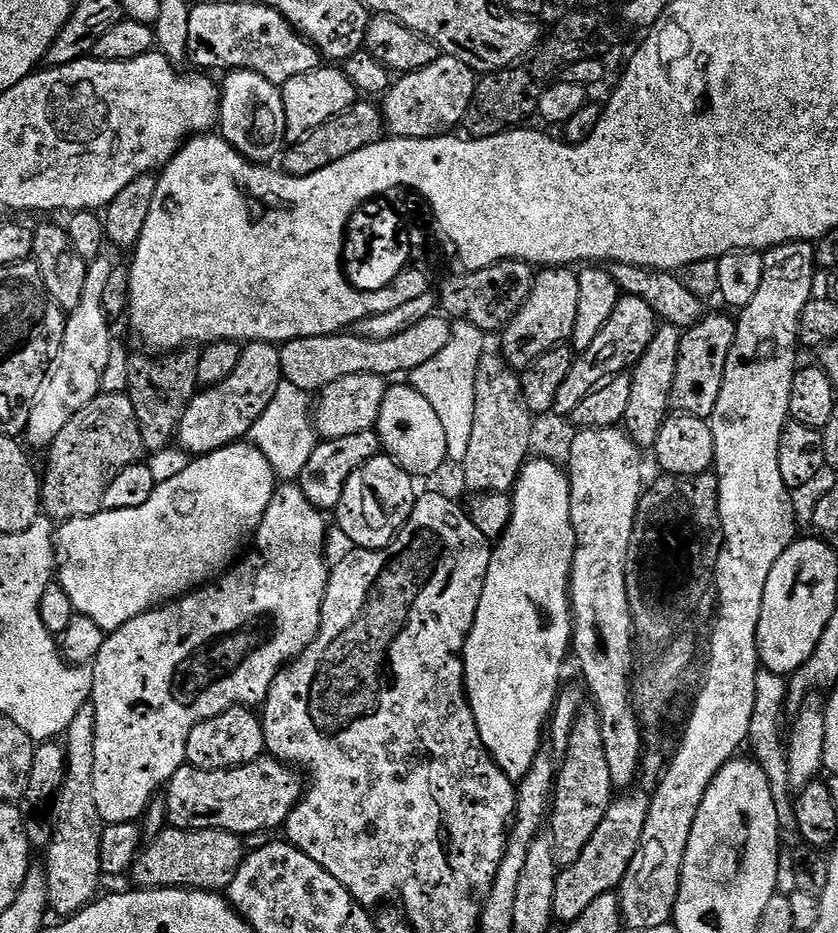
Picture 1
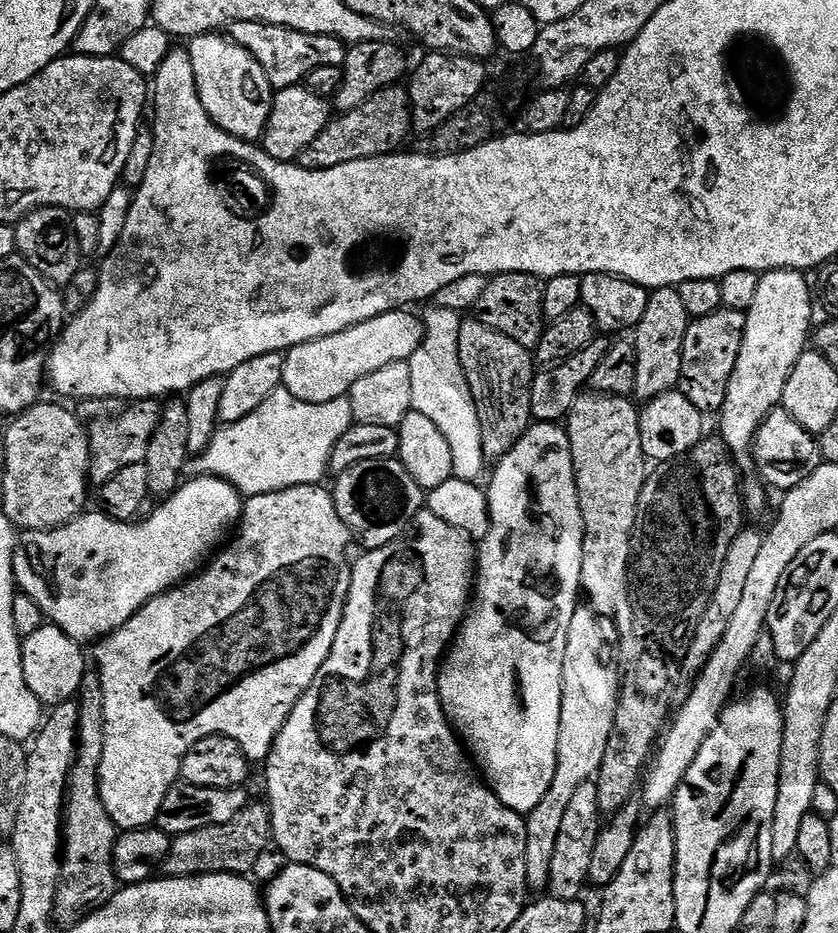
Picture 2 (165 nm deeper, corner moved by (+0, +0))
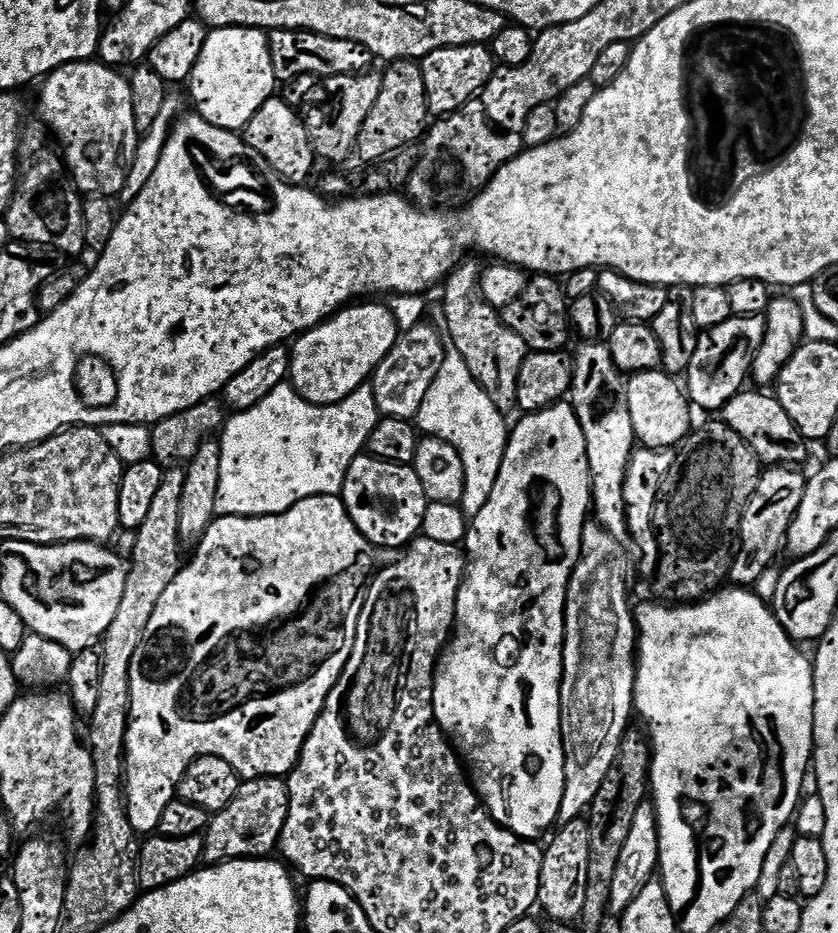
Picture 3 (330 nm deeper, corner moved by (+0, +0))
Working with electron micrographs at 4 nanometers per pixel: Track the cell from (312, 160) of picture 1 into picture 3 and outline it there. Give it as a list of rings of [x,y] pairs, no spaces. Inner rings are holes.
[[[394,60],[385,68],[388,69],[382,72],[382,94],[378,94],[378,102],[374,102],[374,110],[370,110],[354,149],[355,159],[360,159],[364,166],[374,165],[401,148],[417,143],[430,124],[426,78],[422,76],[419,63],[415,60]]]

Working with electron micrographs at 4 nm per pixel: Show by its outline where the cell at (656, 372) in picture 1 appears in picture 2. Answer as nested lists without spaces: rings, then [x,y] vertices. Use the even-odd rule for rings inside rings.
[[[679,287],[658,288],[649,295],[646,314],[634,329],[634,343],[638,350],[638,375],[634,382],[635,399],[647,402],[673,391],[680,383],[682,374],[682,346],[690,317],[682,303]]]

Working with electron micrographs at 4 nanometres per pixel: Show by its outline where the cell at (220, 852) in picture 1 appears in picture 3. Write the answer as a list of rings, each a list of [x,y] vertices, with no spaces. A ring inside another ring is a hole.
[[[263,776],[257,780],[243,781],[230,806],[215,813],[208,821],[203,833],[203,863],[211,866],[225,864],[228,860],[271,857],[277,851],[282,826],[286,826],[289,806],[288,786],[281,777]]]

